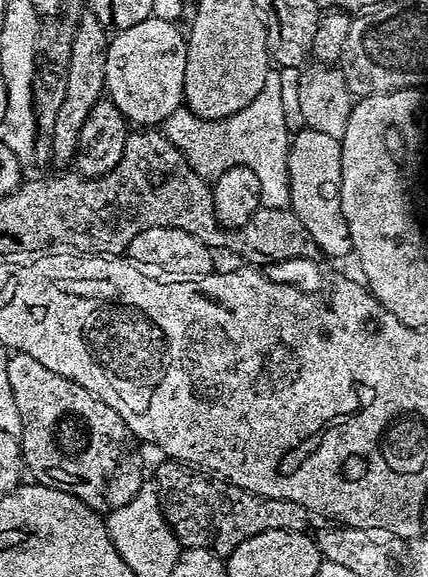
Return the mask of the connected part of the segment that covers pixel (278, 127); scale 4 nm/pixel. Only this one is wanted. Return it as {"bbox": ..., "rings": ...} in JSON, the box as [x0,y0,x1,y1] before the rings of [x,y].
{"bbox":[163,75,291,209],"rings":[[[270,75],[265,81],[263,91],[259,91],[259,95],[255,95],[252,102],[249,105],[243,107],[237,113],[230,114],[229,117],[224,117],[220,121],[205,121],[202,117],[197,117],[195,114],[190,113],[188,108],[182,107],[176,109],[170,117],[166,118],[163,122],[163,132],[165,138],[175,145],[175,147],[181,153],[185,154],[185,159],[189,166],[193,168],[200,177],[206,179],[215,179],[223,171],[227,171],[231,167],[236,165],[242,165],[243,167],[251,167],[251,171],[255,171],[255,175],[259,179],[259,191],[261,192],[261,203],[266,209],[284,209],[289,205],[289,168],[287,167],[287,159],[289,158],[289,143],[291,140],[291,128],[285,122],[285,97],[281,94],[281,85],[276,81],[276,76]]]}

